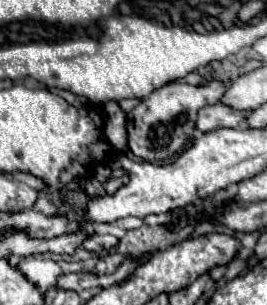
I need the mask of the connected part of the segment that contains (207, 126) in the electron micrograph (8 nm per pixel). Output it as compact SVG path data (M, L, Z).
M212 104L198 112L196 118L196 130L200 132L212 132L218 128L244 128L244 118L248 112L238 112L232 108L226 108L224 104Z

